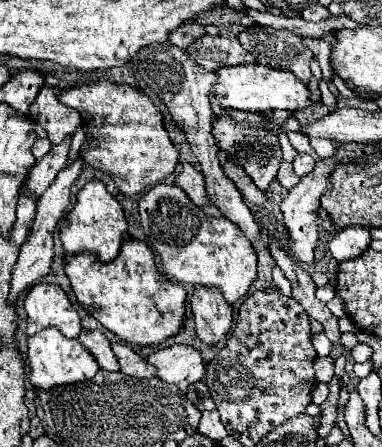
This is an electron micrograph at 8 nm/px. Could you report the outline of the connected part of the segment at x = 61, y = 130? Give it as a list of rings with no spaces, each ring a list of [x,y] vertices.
[[[44,86],[44,88],[40,90],[40,94],[36,96],[34,104],[30,106],[30,116],[32,116],[34,122],[40,122],[40,126],[48,132],[48,140],[50,140],[52,146],[56,146],[56,144],[60,144],[64,138],[72,136],[72,134],[76,132],[76,128],[82,124],[80,114],[78,114],[76,110],[60,104],[58,98],[54,96],[54,88],[48,88],[48,86]]]

